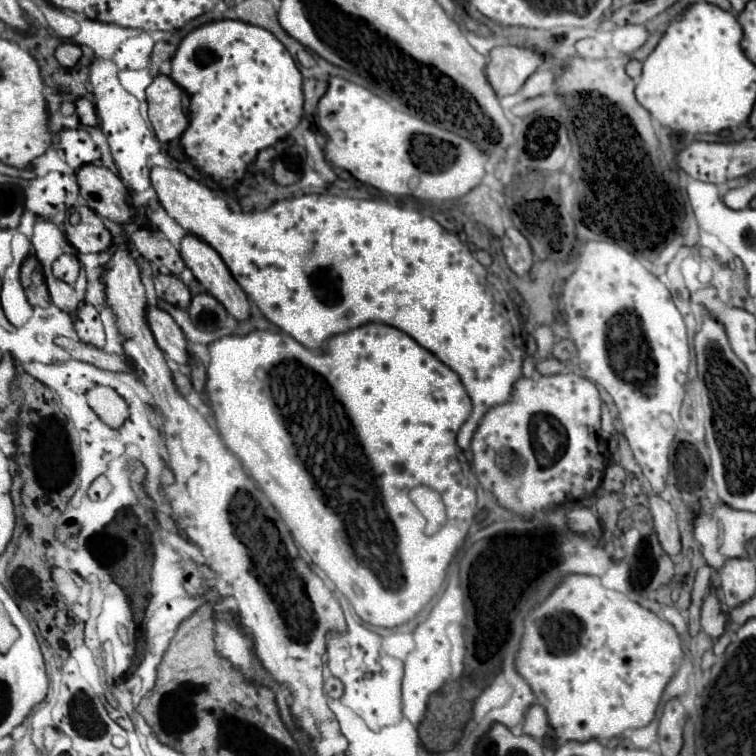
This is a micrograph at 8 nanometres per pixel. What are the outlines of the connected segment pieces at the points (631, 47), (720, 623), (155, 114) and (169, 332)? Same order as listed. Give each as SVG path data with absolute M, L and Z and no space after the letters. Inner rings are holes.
M635 24L621 26L613 32L613 48L623 54L631 54L647 42L649 34L651 32L645 26L635 26Z
M711 590L711 594L705 598L703 608L701 608L701 630L711 636L713 640L717 640L723 632L725 632L725 608L717 596L715 590Z
M159 74L153 78L145 94L149 104L149 120L153 124L157 140L159 142L177 140L189 124L189 118L181 104L183 90L169 76Z
M147 306L147 322L155 336L157 346L163 352L179 364L189 364L187 340L181 334L181 328L177 326L177 322L165 310L161 310L157 306Z

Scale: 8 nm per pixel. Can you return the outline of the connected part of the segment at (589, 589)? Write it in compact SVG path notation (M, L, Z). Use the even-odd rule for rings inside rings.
M567 574L561 584L525 616L515 670L529 682L537 702L547 710L557 744L569 740L607 740L629 728L643 728L653 720L661 694L677 672L681 654L679 634L655 612L617 590L601 586L597 576Z

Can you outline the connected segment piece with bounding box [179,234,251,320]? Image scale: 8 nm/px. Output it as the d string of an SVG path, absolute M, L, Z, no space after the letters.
M187 234L187 236L183 236L183 240L181 240L181 248L179 248L179 252L181 252L181 258L185 260L185 266L193 272L193 276L201 282L201 286L213 296L213 298L217 298L223 306L225 306L225 310L235 318L235 320L245 320L245 318L249 318L249 300L247 300L247 294L241 290L241 286L235 282L235 278L231 276L231 272L229 272L229 268L225 266L225 262L221 260L221 256L207 244L207 242L203 242L201 238L197 238L197 236L193 236L193 234Z

